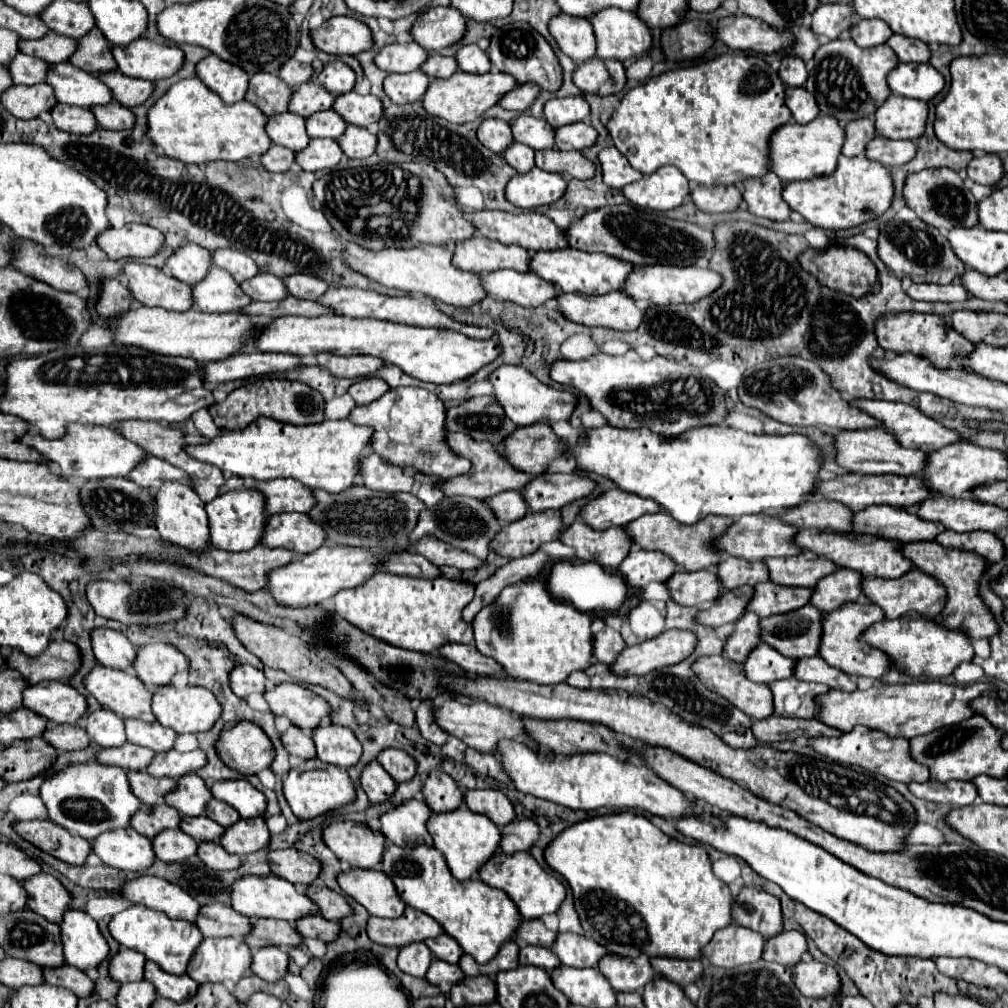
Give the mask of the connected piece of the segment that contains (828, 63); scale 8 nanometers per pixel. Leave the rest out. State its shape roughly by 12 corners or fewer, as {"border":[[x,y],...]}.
{"border":[[836,39],[804,87],[838,121],[872,115],[898,63],[888,45]]}

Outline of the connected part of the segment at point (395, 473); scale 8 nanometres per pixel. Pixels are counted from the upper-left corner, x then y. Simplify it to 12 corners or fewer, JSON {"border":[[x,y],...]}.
{"border":[[376,453],[360,461],[360,485],[410,493],[414,477]]}

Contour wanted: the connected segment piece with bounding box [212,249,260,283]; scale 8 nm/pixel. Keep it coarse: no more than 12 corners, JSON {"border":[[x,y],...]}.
{"border":[[232,249],[214,251],[214,265],[238,283],[258,275],[248,255]]}

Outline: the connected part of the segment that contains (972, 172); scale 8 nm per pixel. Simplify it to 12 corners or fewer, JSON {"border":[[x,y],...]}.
{"border":[[998,155],[974,157],[966,167],[968,179],[994,185],[1002,179]]}

